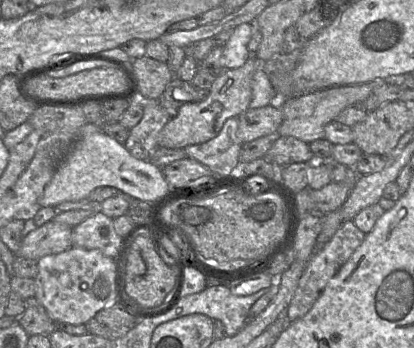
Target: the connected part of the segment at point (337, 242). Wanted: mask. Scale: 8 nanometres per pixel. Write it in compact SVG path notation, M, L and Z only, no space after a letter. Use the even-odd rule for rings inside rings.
M353 219L344 222L333 237L324 245L318 245L316 252L306 264L306 268L299 280L297 289L286 309L287 323L294 322L306 315L318 300L328 282L339 268L351 257L362 244L366 234L354 223Z

